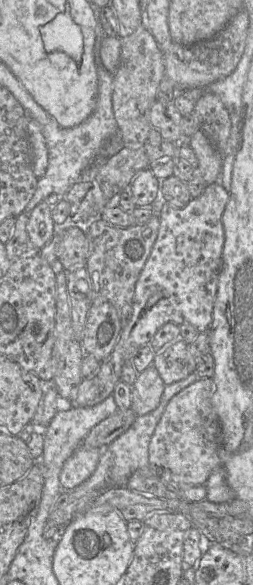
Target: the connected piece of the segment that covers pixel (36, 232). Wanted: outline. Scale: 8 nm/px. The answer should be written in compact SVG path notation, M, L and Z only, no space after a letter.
M50 195L31 211L26 226L27 234L34 249L41 250L55 235L55 223L51 217L51 207L65 195Z

